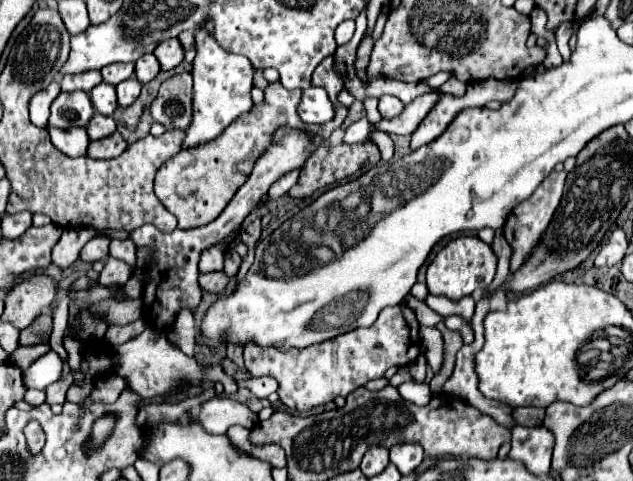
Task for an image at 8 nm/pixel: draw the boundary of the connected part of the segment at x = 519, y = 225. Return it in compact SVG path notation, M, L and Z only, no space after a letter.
M552 171L546 179L544 179L544 185L540 185L540 189L536 189L536 193L532 193L532 197L528 197L528 201L522 201L520 205L516 205L516 209L512 211L508 223L504 225L504 233L506 233L506 239L508 243L512 245L514 253L512 253L512 259L510 259L510 271L514 273L522 263L524 259L528 259L528 253L532 253L532 249L536 247L536 241L540 241L544 229L548 227L548 221L552 219L560 199L562 199L562 191L564 191L564 183L566 183L566 171Z

